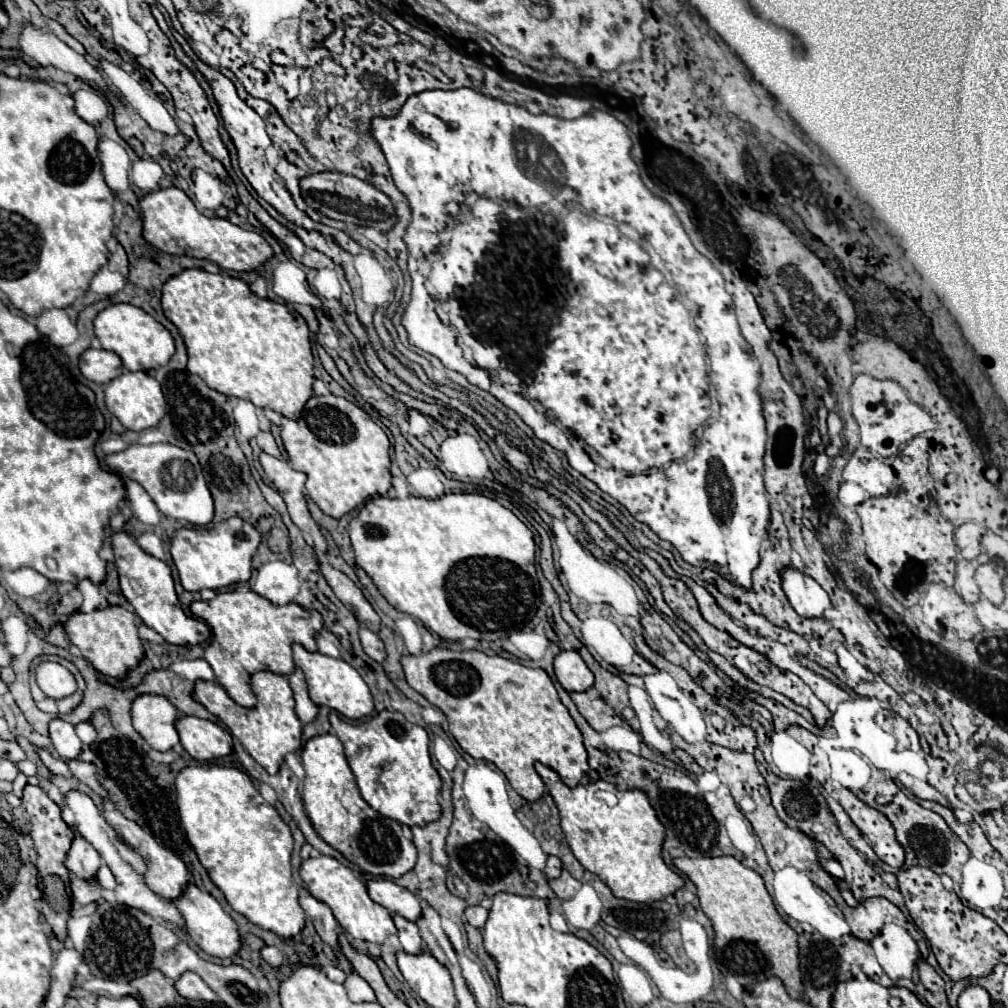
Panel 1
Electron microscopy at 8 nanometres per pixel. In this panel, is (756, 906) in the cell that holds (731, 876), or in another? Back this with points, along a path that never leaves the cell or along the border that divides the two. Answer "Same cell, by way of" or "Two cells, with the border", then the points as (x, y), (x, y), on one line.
Same cell, by way of (747, 891)

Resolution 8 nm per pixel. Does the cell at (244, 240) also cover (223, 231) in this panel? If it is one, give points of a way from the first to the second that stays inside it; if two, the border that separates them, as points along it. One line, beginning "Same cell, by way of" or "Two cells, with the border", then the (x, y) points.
Same cell, by way of (234, 234)

